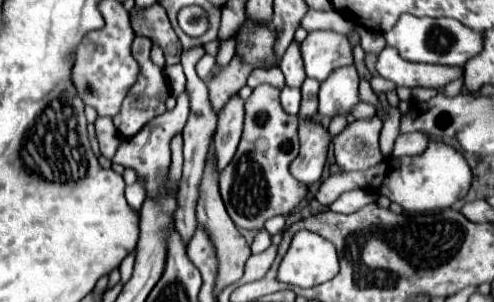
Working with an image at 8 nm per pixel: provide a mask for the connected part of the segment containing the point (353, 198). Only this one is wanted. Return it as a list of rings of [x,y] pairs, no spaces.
[[[357,189],[342,194],[329,209],[336,213],[350,214],[358,209],[376,202],[377,195],[368,190]]]

